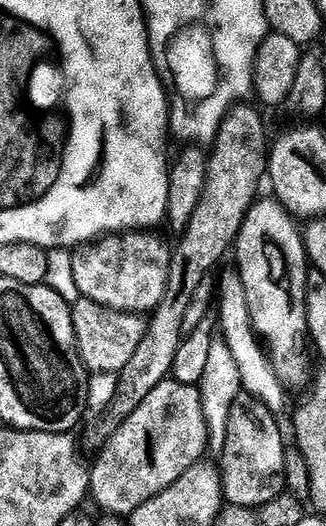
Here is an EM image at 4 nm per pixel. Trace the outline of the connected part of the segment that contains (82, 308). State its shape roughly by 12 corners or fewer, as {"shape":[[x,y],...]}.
{"shape":[[72,305],[90,373],[124,372],[146,336],[138,313]]}

